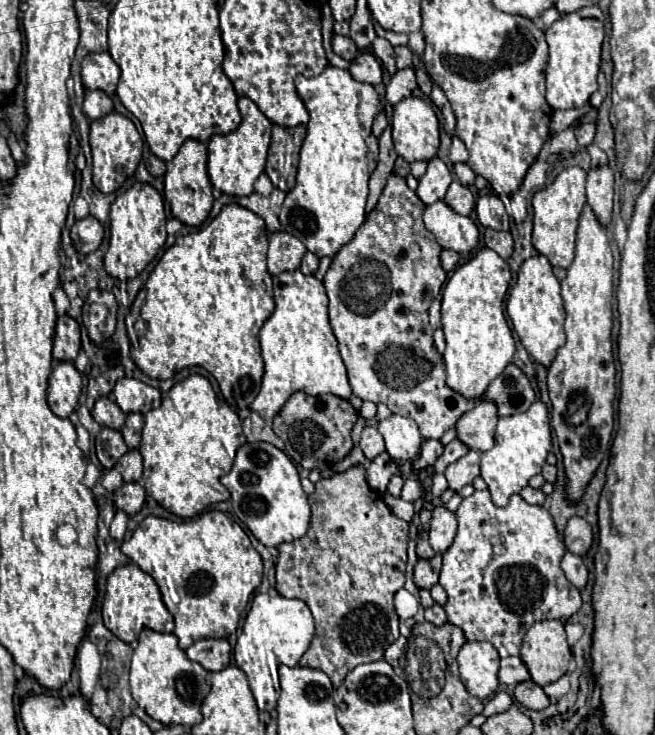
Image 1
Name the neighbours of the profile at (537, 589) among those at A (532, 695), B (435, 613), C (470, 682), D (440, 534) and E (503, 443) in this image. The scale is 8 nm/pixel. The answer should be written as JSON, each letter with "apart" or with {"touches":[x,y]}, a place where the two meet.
{"A":"apart","B":{"touches":[445,613]},"C":{"touches":[489,643]},"D":{"touches":[455,533]},"E":{"touches":[498,505]}}

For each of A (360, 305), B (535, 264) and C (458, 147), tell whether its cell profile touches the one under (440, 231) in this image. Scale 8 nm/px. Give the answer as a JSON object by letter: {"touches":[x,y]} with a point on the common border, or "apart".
{"A":{"touches":[429,230]},"B":"apart","C":"apart"}

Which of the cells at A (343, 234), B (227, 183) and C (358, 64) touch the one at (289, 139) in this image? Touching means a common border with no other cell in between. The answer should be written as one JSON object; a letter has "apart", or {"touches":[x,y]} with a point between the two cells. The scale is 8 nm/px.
{"A":{"touches":[299,159]},"B":{"touches":[268,148]},"C":"apart"}

